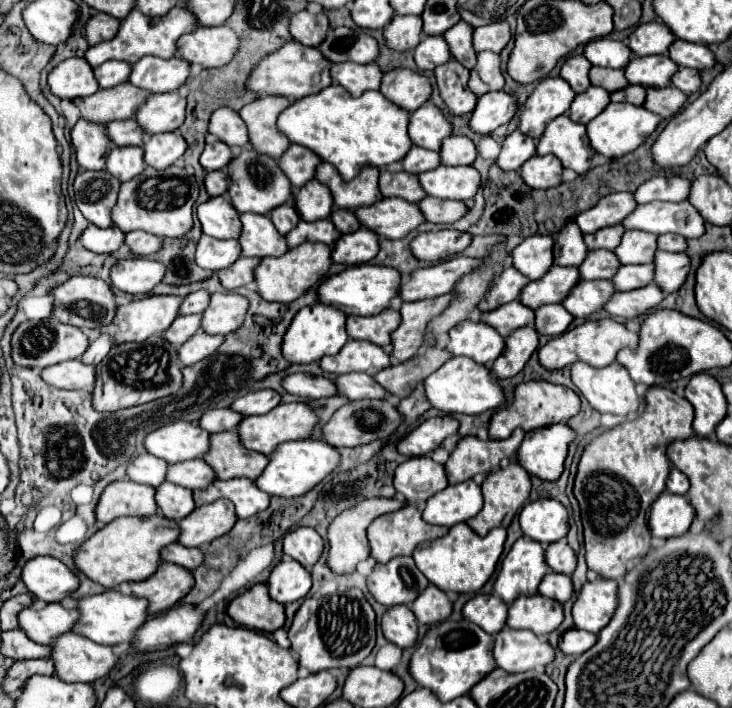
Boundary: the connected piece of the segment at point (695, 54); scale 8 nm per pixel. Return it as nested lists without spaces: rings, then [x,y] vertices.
[[[676,40],[668,48],[668,56],[678,66],[692,66],[692,68],[698,68],[698,70],[714,66],[714,54],[708,50],[708,46],[686,42],[686,40]]]

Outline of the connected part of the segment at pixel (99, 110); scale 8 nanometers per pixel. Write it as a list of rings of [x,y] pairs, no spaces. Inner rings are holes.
[[[124,82],[120,86],[98,90],[88,98],[76,98],[72,102],[78,106],[80,118],[94,124],[106,124],[112,120],[132,118],[134,110],[142,104],[144,96],[148,96],[148,92]]]

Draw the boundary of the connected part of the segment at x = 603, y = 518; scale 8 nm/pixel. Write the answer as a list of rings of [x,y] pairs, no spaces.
[[[652,386],[646,392],[644,410],[634,420],[626,420],[620,426],[598,434],[592,442],[586,444],[580,464],[578,464],[576,478],[574,478],[574,496],[580,504],[580,516],[582,516],[582,526],[584,526],[586,564],[590,570],[598,572],[602,578],[612,578],[612,580],[624,578],[628,560],[636,556],[644,556],[648,552],[650,530],[646,526],[646,510],[664,490],[664,484],[670,472],[666,446],[674,440],[690,438],[694,432],[692,420],[694,420],[694,408],[686,398],[678,396],[676,392],[668,388]]]

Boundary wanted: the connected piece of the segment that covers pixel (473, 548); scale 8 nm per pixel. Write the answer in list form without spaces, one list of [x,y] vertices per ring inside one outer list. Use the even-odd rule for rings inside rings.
[[[464,522],[456,524],[450,528],[450,532],[442,538],[432,540],[430,544],[418,546],[412,554],[418,570],[438,588],[444,592],[454,590],[454,592],[478,592],[488,578],[492,576],[498,558],[502,556],[504,550],[504,540],[506,540],[506,530],[504,528],[494,528],[486,536],[478,536],[474,530],[470,530]]]

